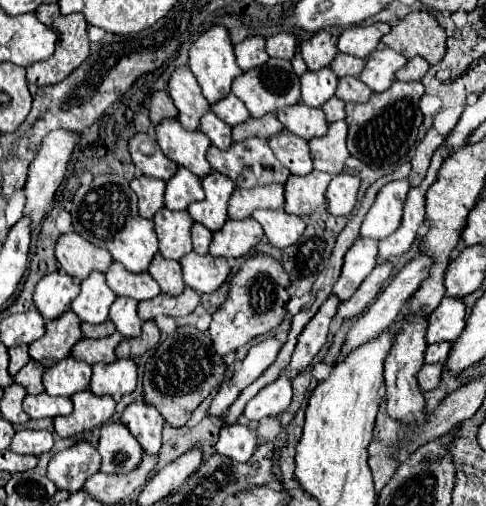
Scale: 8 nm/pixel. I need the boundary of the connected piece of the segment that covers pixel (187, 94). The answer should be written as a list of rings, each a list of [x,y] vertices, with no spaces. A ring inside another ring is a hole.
[[[176,67],[172,81],[168,81],[168,93],[178,109],[178,121],[182,127],[194,131],[200,127],[200,117],[210,111],[210,103],[204,99],[202,89],[188,67]]]

